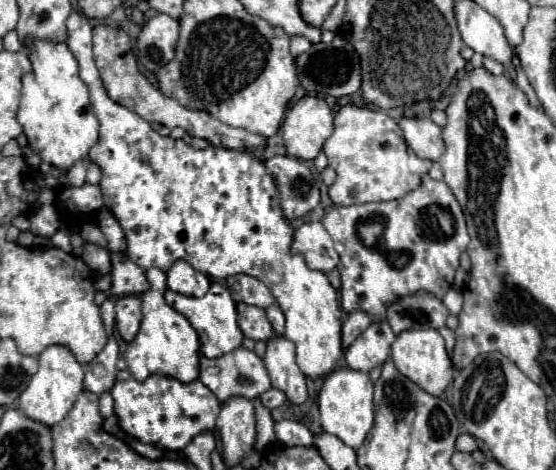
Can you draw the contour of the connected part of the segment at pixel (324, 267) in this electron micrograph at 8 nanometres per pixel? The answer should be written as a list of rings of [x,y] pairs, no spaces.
[[[306,222],[294,230],[292,252],[304,256],[308,268],[320,270],[328,274],[340,262],[338,252],[334,250],[334,242],[328,236],[322,222]]]

